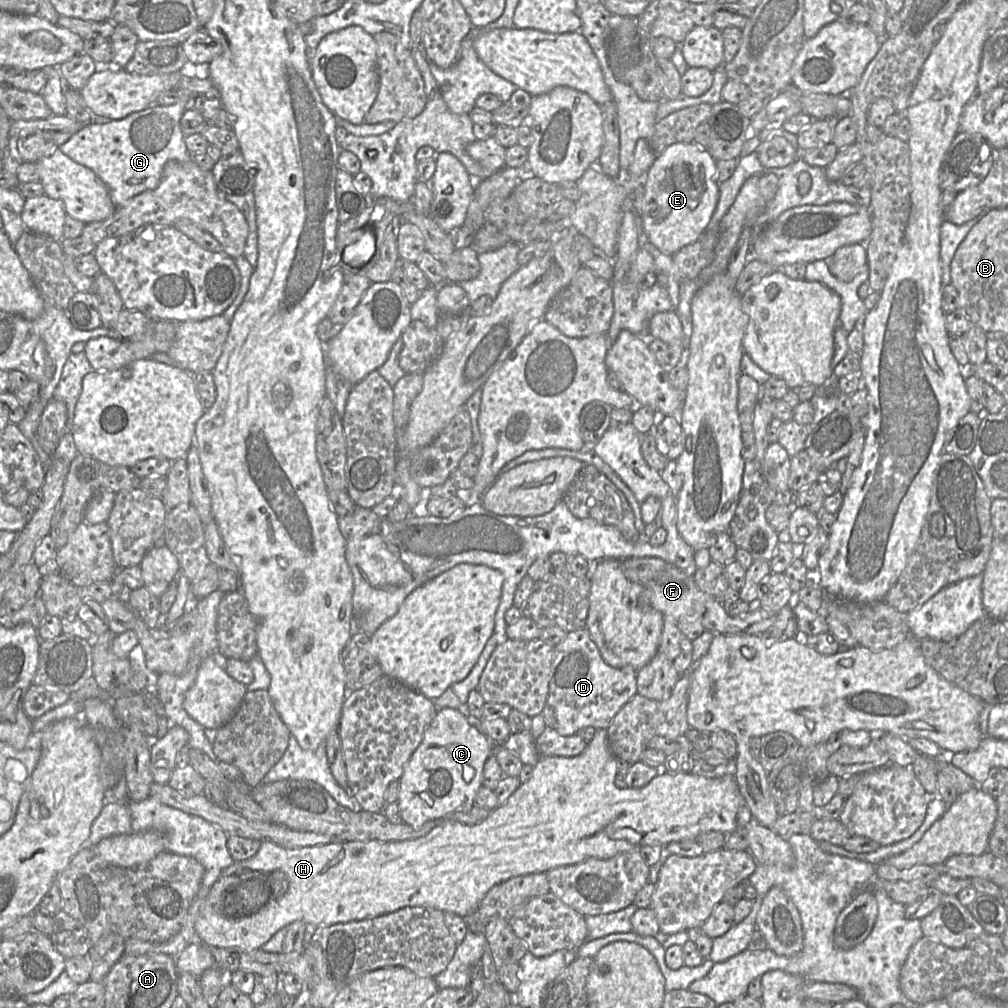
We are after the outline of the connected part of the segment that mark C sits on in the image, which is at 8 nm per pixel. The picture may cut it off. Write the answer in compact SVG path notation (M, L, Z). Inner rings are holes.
M439 709L434 719L426 727L422 741L414 750L408 761L405 763L403 773L399 778L398 806L403 822L410 825L414 829L419 829L429 821L443 819L444 817L455 812L470 811L471 808L475 805L476 794L483 784L484 765L488 757L493 753L493 744L494 743L492 742L492 740L490 740L485 734L483 734L476 726L469 723L467 717L459 709Z

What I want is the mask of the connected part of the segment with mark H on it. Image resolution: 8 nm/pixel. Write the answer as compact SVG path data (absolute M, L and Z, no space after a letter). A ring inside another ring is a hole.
M601 728L597 729L585 750L577 756L540 757L536 765L533 766L531 778L522 783L503 804L493 809L482 822L477 824L463 824L457 820L446 819L433 827L426 835L403 841L332 841L326 844L299 848L286 848L270 841L261 841L260 848L254 856L245 860L234 861L222 871L211 887L195 922L196 940L207 946L240 949L250 952L260 949L278 930L284 926L289 926L297 920L316 926L329 926L337 923L375 918L406 906L429 906L443 912L452 912L465 918L477 911L483 897L494 885L512 877L548 872L555 867L576 864L588 858L608 859L618 853L639 851L640 848L646 845L665 846L670 842L690 839L708 831L730 834L737 829L737 812L744 803L744 799L732 772L727 772L721 777L716 778L691 772L671 775L666 772L662 765L657 767L657 776L647 785L641 788L626 787L620 789L615 785L617 765L618 760L609 748L607 729Z

